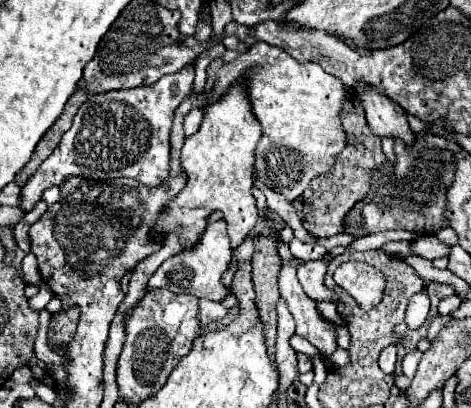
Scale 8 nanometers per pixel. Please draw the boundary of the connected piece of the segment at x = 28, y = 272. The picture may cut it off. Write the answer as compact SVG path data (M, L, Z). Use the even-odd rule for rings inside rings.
M28 253L22 259L22 279L26 281L26 285L36 285L36 287L42 285L42 279L40 279L40 273L36 267L36 259L32 253Z

